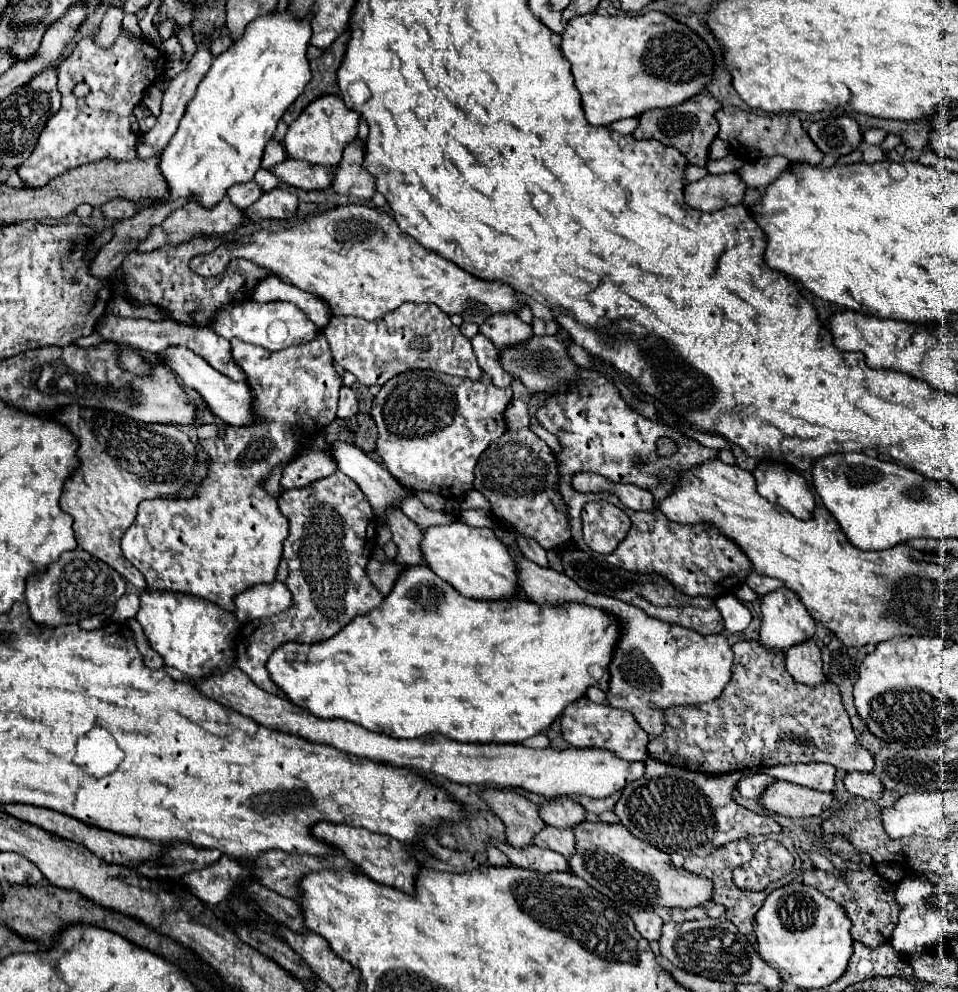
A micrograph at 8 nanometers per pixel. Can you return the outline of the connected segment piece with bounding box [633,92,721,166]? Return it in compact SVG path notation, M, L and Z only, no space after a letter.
M699 92L691 100L685 100L679 106L669 106L669 108L661 108L661 110L657 108L657 110L643 112L639 116L639 126L633 132L633 136L637 140L641 140L641 136L659 140L665 146L677 148L687 158L689 164L705 166L707 154L709 154L709 146L711 146L711 142L715 140L715 136L719 132L719 124L713 118L713 112L719 110L719 108L721 108L721 104L713 96L709 96L707 92Z

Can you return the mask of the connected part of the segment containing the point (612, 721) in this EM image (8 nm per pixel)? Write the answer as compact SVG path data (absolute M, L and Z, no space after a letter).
M587 696L571 702L563 710L561 736L573 748L603 748L629 762L645 762L649 758L649 754L647 754L649 736L647 736L647 732L643 732L643 728L639 728L639 724L631 716L631 712L595 704Z

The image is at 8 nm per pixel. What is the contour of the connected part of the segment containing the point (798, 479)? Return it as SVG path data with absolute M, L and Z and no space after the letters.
M761 462L755 468L753 476L757 480L757 492L771 504L783 506L799 520L811 518L815 508L815 496L801 474L783 464Z

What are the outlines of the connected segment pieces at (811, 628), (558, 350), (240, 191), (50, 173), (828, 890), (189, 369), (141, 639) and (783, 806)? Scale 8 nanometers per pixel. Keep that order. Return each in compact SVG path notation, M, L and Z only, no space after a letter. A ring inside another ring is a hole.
M789 588L761 598L761 644L787 650L815 634L815 620Z
M533 336L527 344L505 348L499 354L503 368L531 392L549 392L549 384L569 384L577 380L577 364L569 358L565 342L559 336Z
M257 182L235 184L235 186L231 186L229 192L227 192L227 196L231 198L231 202L233 202L237 208L241 208L241 210L245 210L245 208L249 208L253 202L257 202L261 194L263 194L263 192L261 192L261 188L257 186Z
M97 30L85 36L59 66L57 88L61 92L61 110L51 116L43 128L35 152L17 168L25 188L41 188L75 166L103 158L117 162L135 158L139 126L133 116L133 108L141 102L145 88L159 78L165 60L155 46L149 46L141 38L131 38L125 30L109 50L95 46L95 34ZM79 82L89 86L89 94L85 98L73 96L73 88Z
M811 868L811 870L805 870L801 878L803 878L803 884L817 888L819 892L833 898L835 902L841 902L849 920L853 922L853 928L851 928L853 940L857 940L865 946L871 946L871 948L877 948L877 944L891 940L891 932L895 930L897 920L899 920L899 912L901 912L901 908L895 900L897 884L879 876L875 872L875 868L847 870L847 872L841 872L839 876L833 876L825 870L819 870L819 868Z
M169 348L165 352L159 354L163 358L163 362L183 380L185 386L195 388L203 400L209 404L209 408L213 410L213 414L217 418L221 418L227 424L239 426L239 424L255 424L255 414L253 414L253 396L251 396L251 388L245 382L233 382L231 378L223 376L221 372L217 372L215 368L211 368L203 358L199 358L197 354L193 354L187 348Z
M135 618L129 620L129 626L131 626L131 630L135 632L135 642L137 642L137 648L139 648L141 656L143 656L145 664L147 664L149 668L163 668L163 666L165 666L163 658L161 658L161 656L151 648L151 644L147 644L147 638L143 636L143 632L141 632L139 624L135 622Z
M775 780L763 790L759 802L763 808L779 816L809 818L821 816L823 810L831 806L833 796L785 780Z

